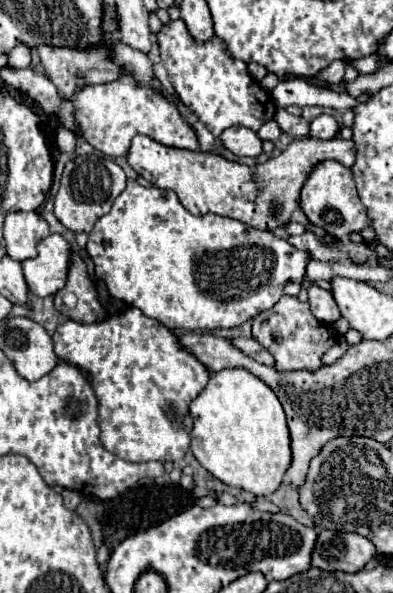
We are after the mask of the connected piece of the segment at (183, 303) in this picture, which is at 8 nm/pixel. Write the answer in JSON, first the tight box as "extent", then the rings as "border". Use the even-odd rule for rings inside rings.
{"extent":[86,180,310,330],"border":[[[128,180],[126,190],[114,200],[112,210],[94,224],[86,250],[96,264],[96,276],[104,280],[114,298],[140,308],[146,316],[160,320],[166,328],[180,330],[236,328],[244,324],[272,308],[284,294],[288,282],[302,284],[310,262],[308,250],[298,250],[272,232],[256,230],[240,220],[216,214],[192,216],[172,190],[156,186],[146,188],[136,180]]]}

